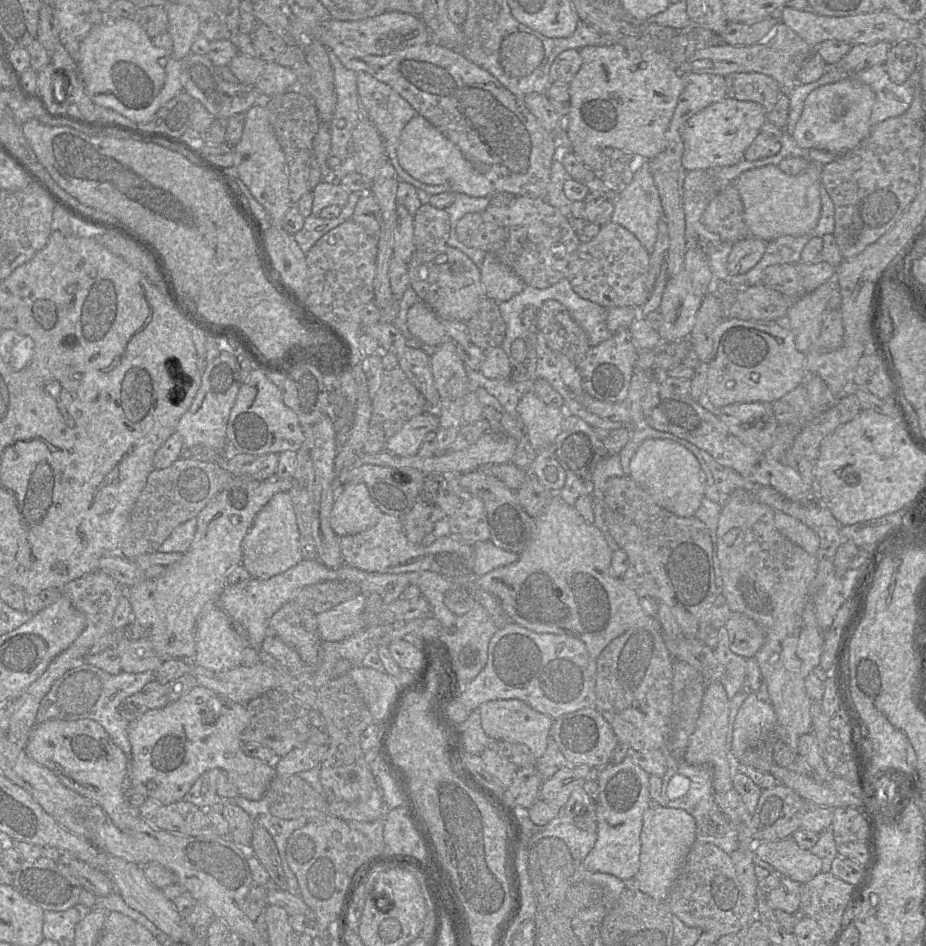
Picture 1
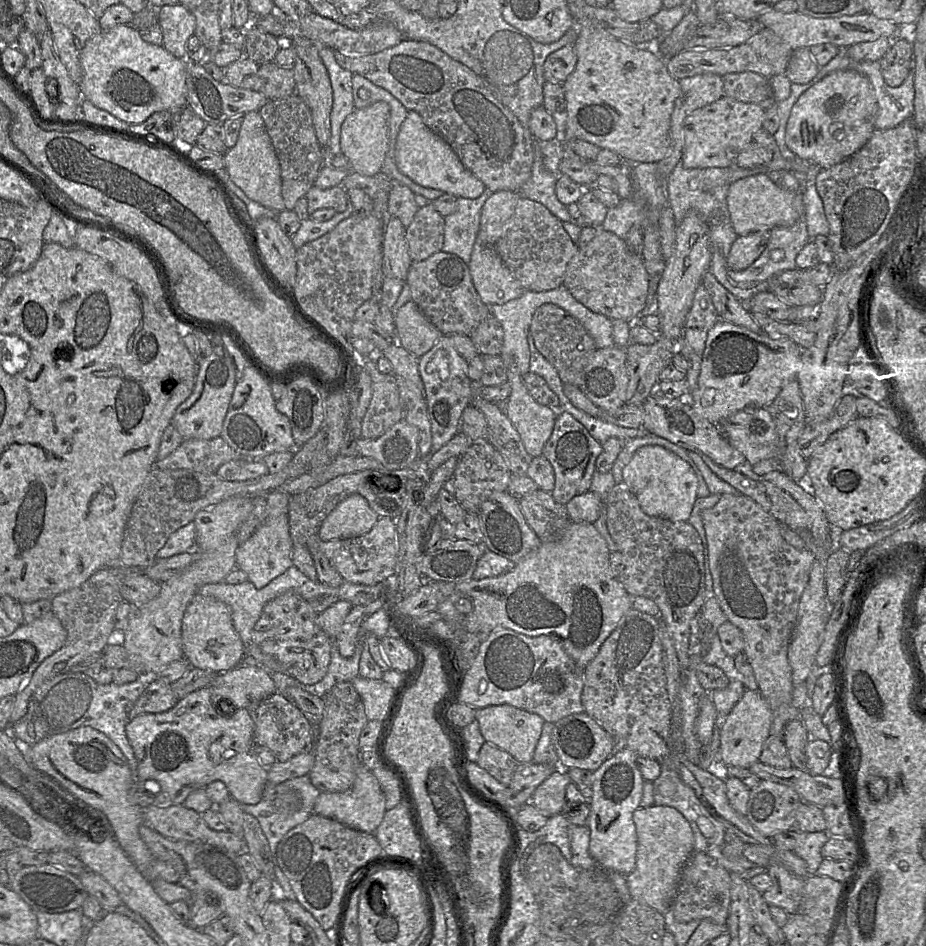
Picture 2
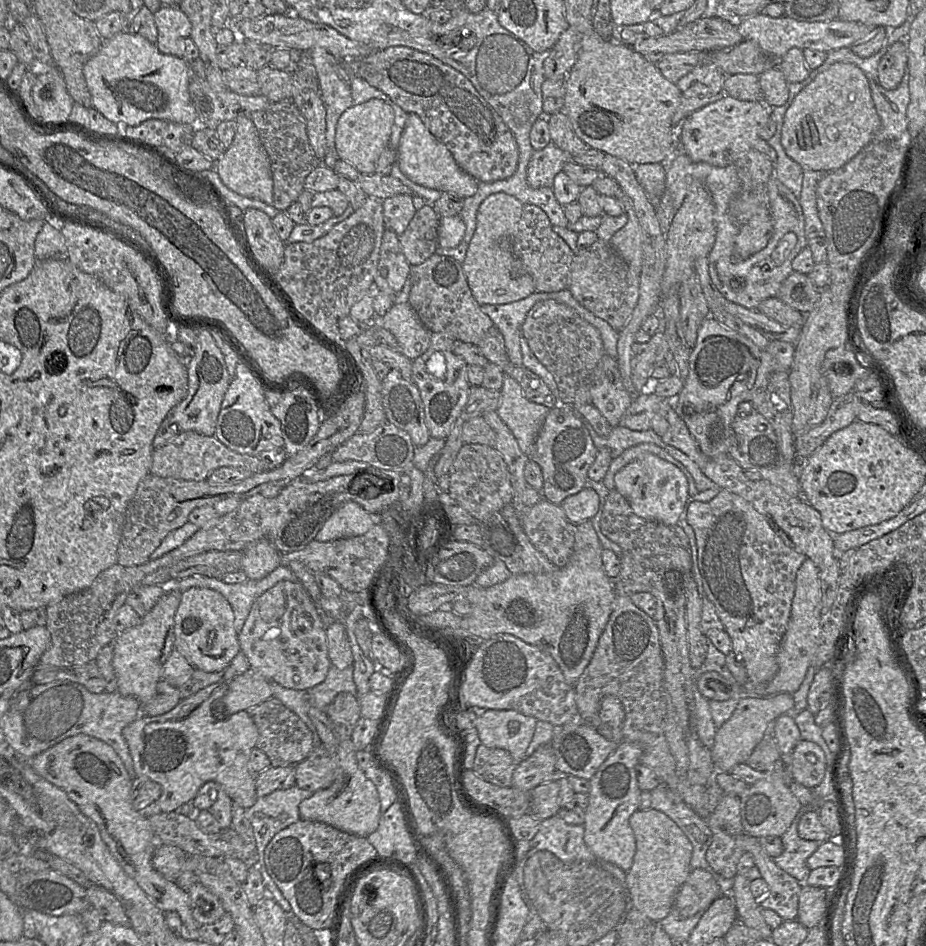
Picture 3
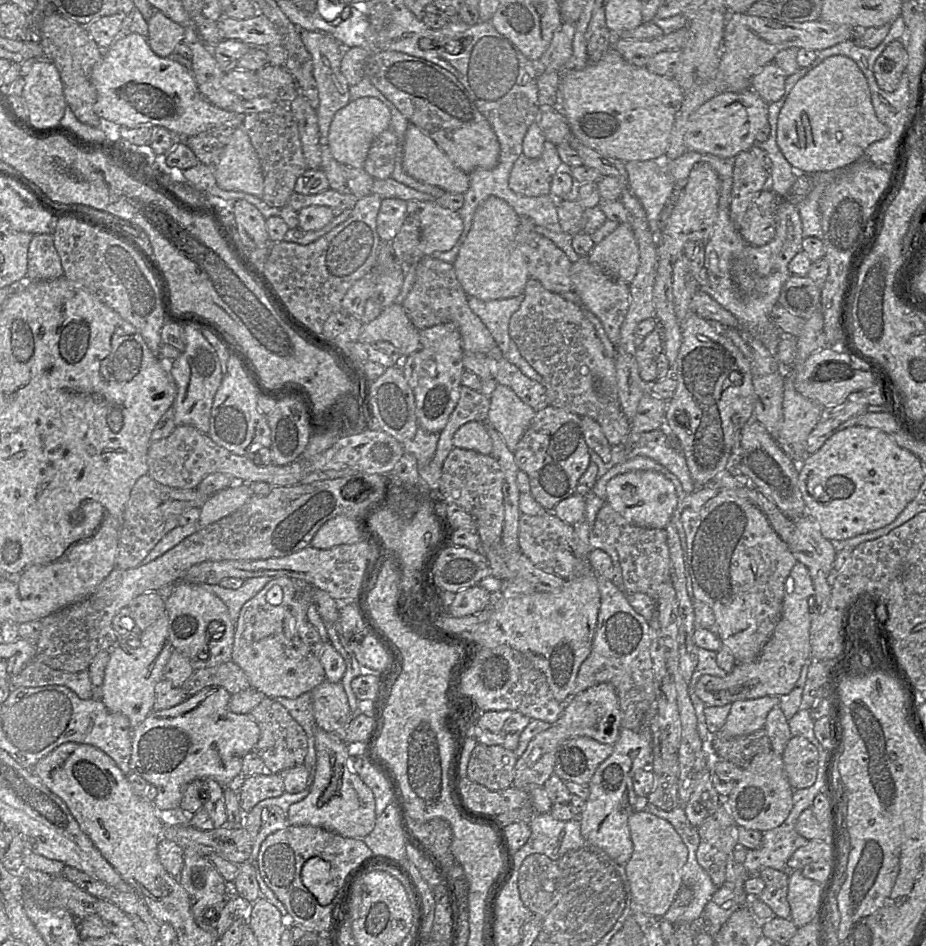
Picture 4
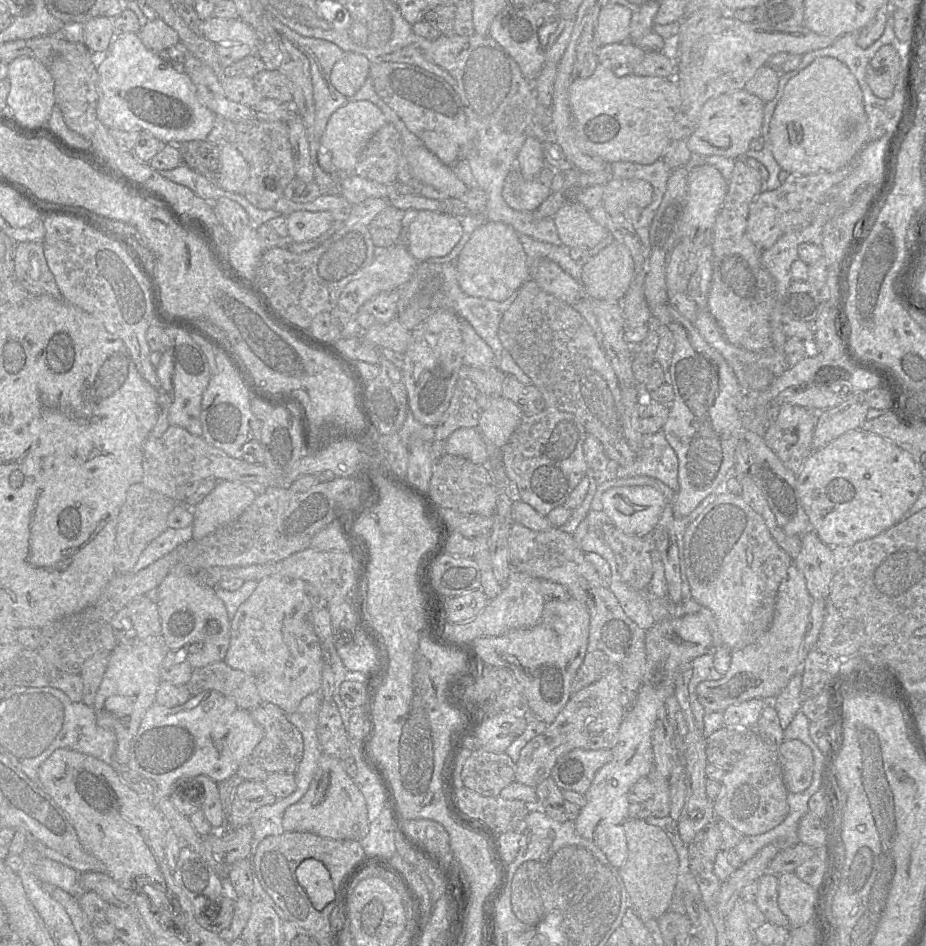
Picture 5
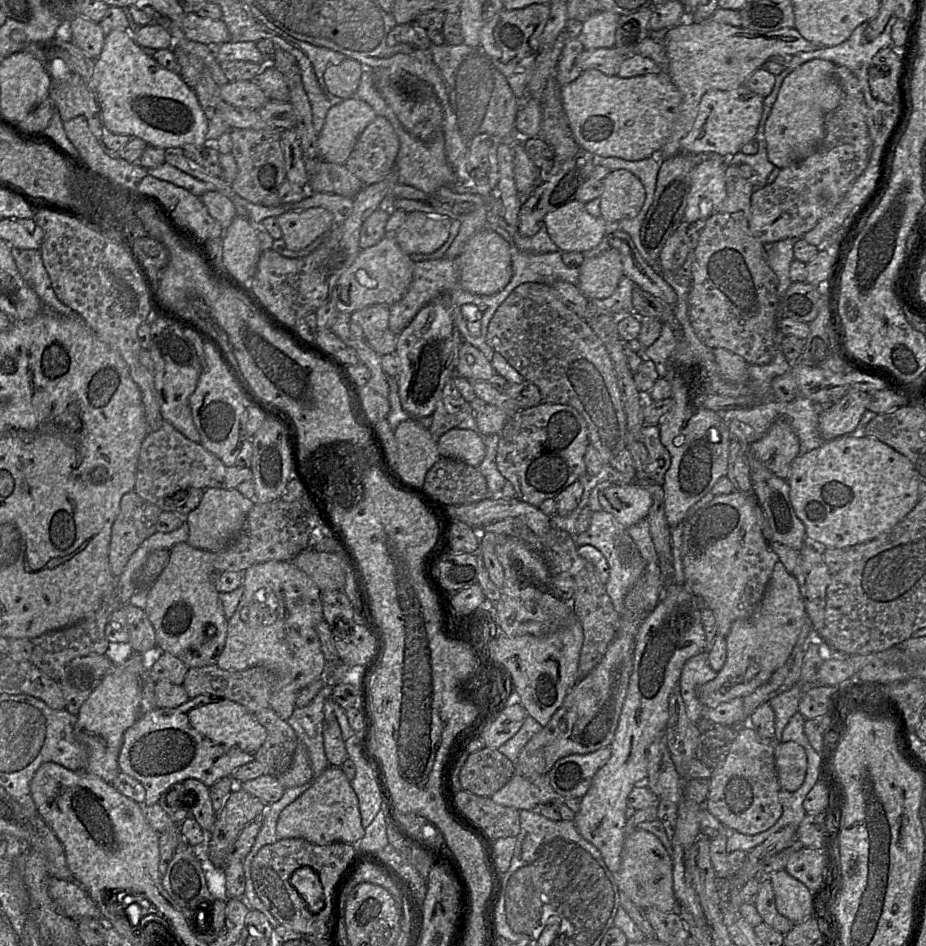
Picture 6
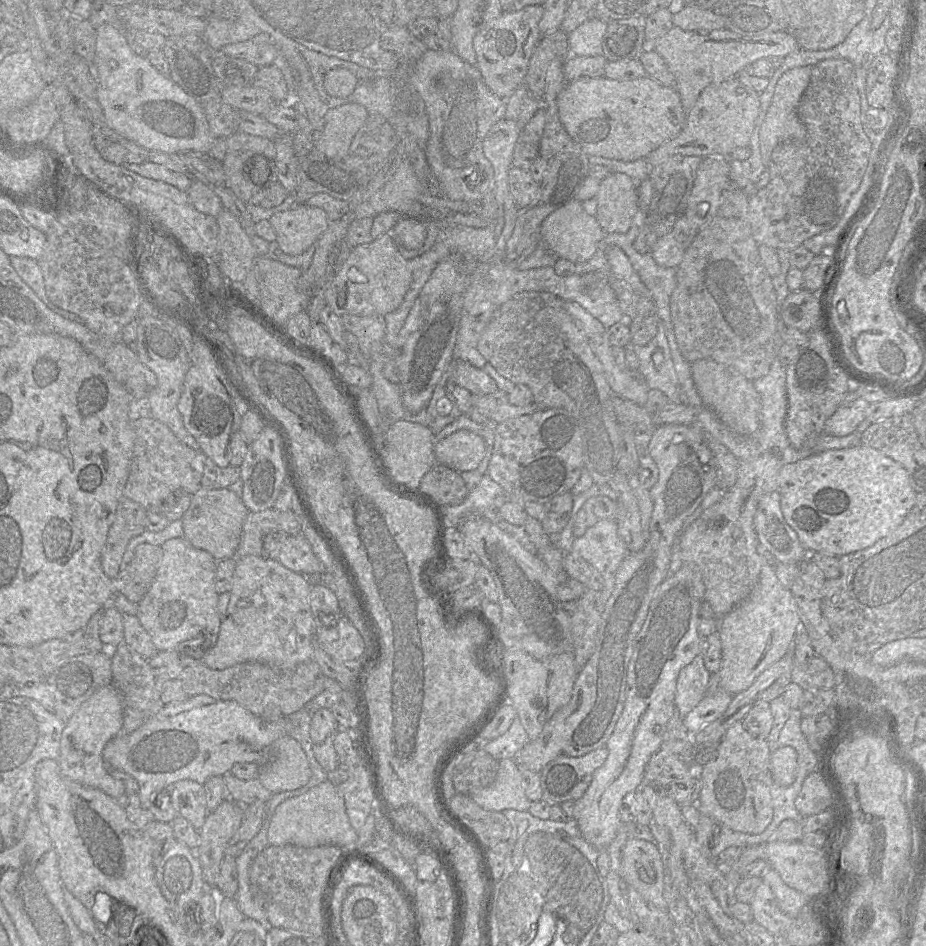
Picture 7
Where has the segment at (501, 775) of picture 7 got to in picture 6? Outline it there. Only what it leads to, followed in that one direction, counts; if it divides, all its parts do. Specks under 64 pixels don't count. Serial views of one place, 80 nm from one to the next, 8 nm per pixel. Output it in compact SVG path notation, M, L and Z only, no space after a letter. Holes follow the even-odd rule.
M515 773L509 781L491 795L496 804L513 807L517 810L535 810L537 799L532 795L530 780Z

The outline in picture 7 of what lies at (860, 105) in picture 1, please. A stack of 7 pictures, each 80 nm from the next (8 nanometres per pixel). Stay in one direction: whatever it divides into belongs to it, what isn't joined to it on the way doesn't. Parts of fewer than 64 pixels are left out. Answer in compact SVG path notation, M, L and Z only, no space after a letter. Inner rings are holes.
M813 66L796 67L786 71L777 82L771 105L760 129L760 150L767 169L773 150L785 142L800 142L806 137L806 128L798 117L798 106L807 89Z

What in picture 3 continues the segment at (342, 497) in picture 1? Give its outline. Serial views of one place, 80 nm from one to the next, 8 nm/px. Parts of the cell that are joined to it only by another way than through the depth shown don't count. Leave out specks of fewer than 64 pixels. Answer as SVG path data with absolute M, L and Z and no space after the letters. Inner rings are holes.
M356 502L340 505L325 521L315 540L327 542L365 534L376 523L376 516L367 512Z

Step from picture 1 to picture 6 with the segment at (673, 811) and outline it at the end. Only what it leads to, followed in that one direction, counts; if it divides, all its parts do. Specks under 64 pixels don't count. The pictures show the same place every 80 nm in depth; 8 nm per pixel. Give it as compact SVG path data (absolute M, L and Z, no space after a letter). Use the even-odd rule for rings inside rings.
M635 828L625 836L620 867L613 873L613 877L620 892L627 895L636 906L671 912L678 910L672 872L672 859L661 841L654 834Z

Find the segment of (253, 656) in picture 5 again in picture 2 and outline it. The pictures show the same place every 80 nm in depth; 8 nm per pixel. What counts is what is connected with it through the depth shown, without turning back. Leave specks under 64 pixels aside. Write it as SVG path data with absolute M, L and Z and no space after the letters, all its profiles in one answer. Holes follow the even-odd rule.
M286 592L269 601L254 625L252 641L264 654L274 657L290 675L304 685L319 682L326 674L332 640L318 624L318 613L298 594Z

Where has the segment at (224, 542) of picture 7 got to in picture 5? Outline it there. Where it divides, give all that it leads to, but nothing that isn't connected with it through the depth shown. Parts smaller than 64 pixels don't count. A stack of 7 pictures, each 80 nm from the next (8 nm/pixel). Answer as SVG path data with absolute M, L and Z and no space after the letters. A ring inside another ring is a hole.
M218 481L215 488L193 508L192 539L200 540L234 522L255 497L246 483Z

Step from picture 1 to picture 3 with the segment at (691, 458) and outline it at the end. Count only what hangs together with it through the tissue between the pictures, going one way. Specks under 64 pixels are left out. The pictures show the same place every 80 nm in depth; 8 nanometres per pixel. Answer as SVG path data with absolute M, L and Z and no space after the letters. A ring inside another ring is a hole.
M654 454L638 458L621 469L615 475L614 489L629 502L637 516L671 526L678 524L689 499L689 480L685 473Z

